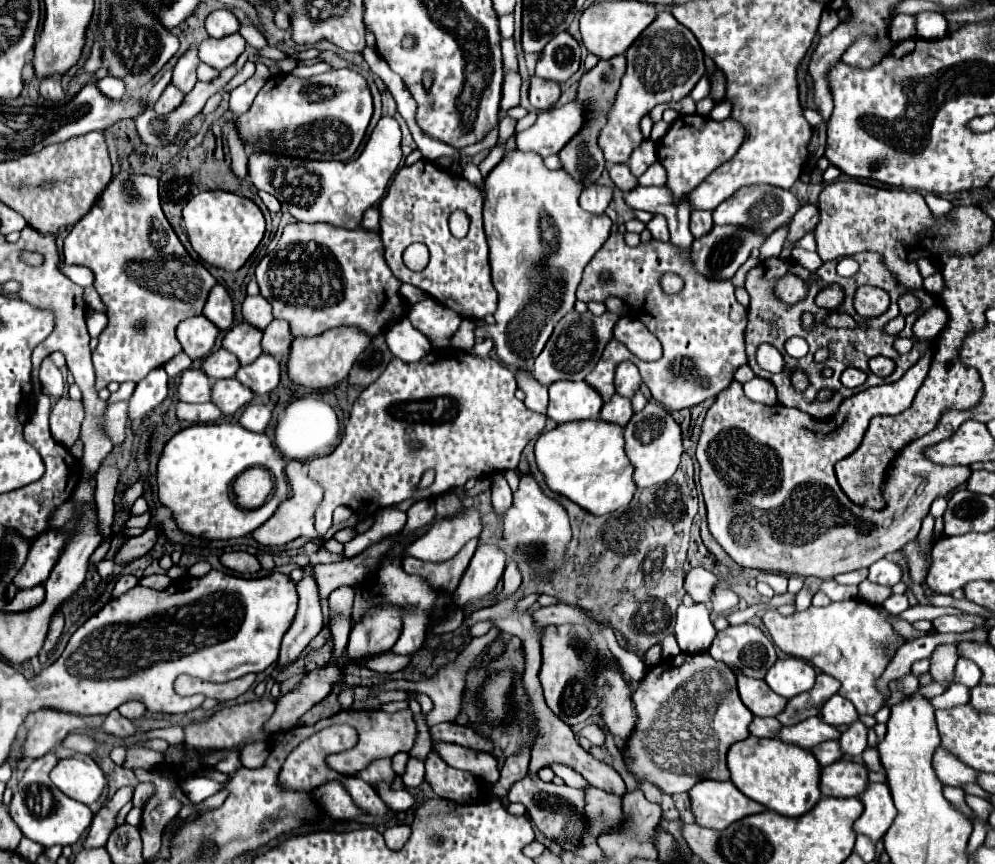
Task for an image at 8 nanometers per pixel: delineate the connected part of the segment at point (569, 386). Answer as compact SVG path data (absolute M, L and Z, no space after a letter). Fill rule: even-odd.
M555 381L549 385L547 417L557 423L577 419L597 419L603 397L585 381Z

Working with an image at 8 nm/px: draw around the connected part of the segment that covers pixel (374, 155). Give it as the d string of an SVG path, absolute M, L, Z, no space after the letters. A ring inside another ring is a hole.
M381 117L375 125L365 149L353 161L311 161L311 159L291 159L291 157L277 157L277 155L249 155L249 179L251 183L267 193L273 193L281 203L289 203L289 213L299 223L329 223L333 227L343 229L357 229L361 227L363 213L379 203L387 191L389 181L393 179L395 171L401 163L401 129L393 117Z

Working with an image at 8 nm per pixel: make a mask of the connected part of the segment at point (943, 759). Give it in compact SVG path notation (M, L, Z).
M937 747L933 755L933 769L943 785L951 787L963 787L967 783L977 783L977 771L961 763L957 757L953 757L945 747Z

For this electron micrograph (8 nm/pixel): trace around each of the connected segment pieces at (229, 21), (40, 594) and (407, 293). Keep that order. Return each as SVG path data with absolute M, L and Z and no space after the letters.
M221 9L221 11L209 13L209 17L205 19L205 29L207 29L209 37L221 39L225 35L237 33L239 31L239 21L229 9Z
M37 585L33 589L21 589L17 591L15 599L7 603L7 611L25 611L25 609L31 609L31 607L37 607L41 605L45 599L45 587Z
M401 285L401 295L405 297L405 301L407 303L417 303L417 301L423 301L423 299L429 299L429 295L425 293L425 291L421 291L421 289L415 289L413 285Z

